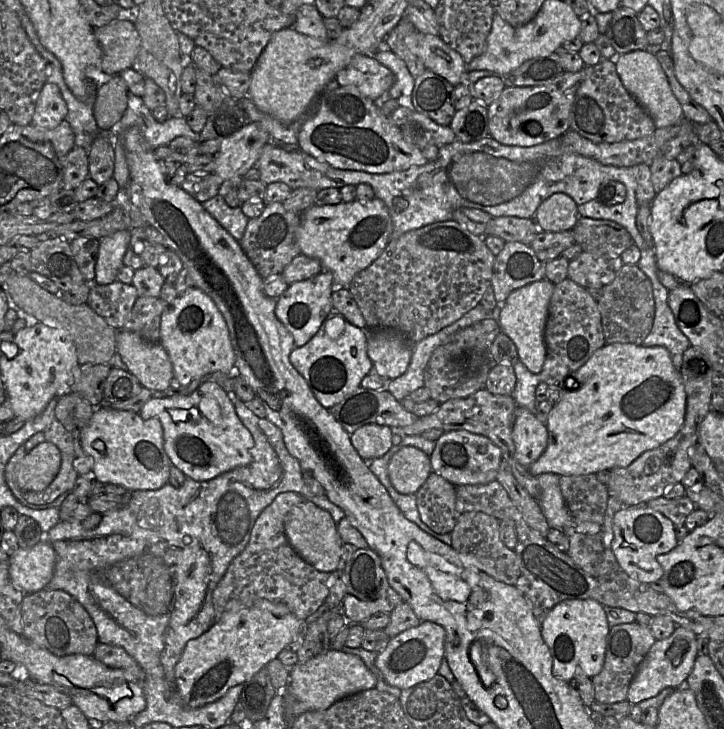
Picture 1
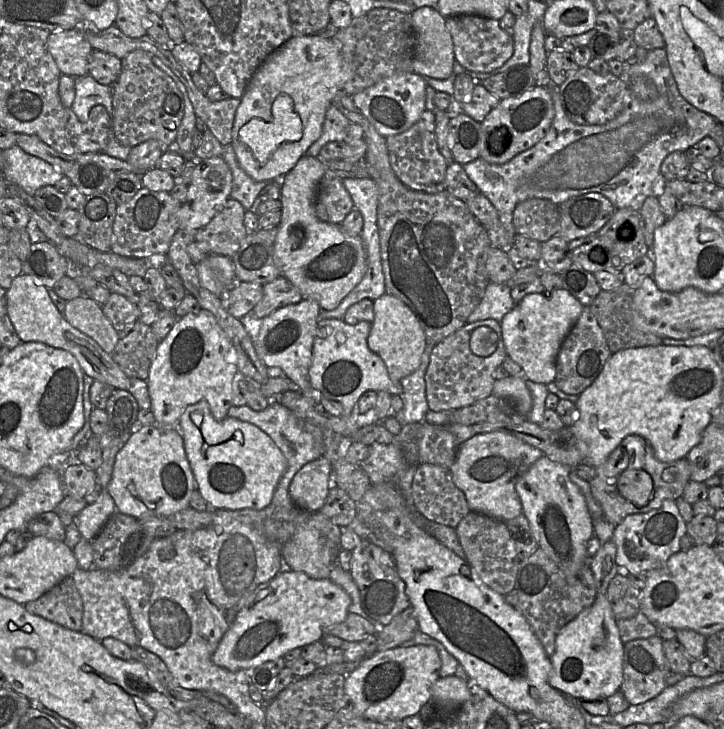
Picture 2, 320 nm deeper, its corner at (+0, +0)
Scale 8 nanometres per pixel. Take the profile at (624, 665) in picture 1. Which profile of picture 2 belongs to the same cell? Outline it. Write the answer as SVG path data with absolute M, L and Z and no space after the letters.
M656 635L624 644L623 681L620 692L630 705L645 703L659 695L668 686L666 678L671 670L663 652L663 642L664 640Z

